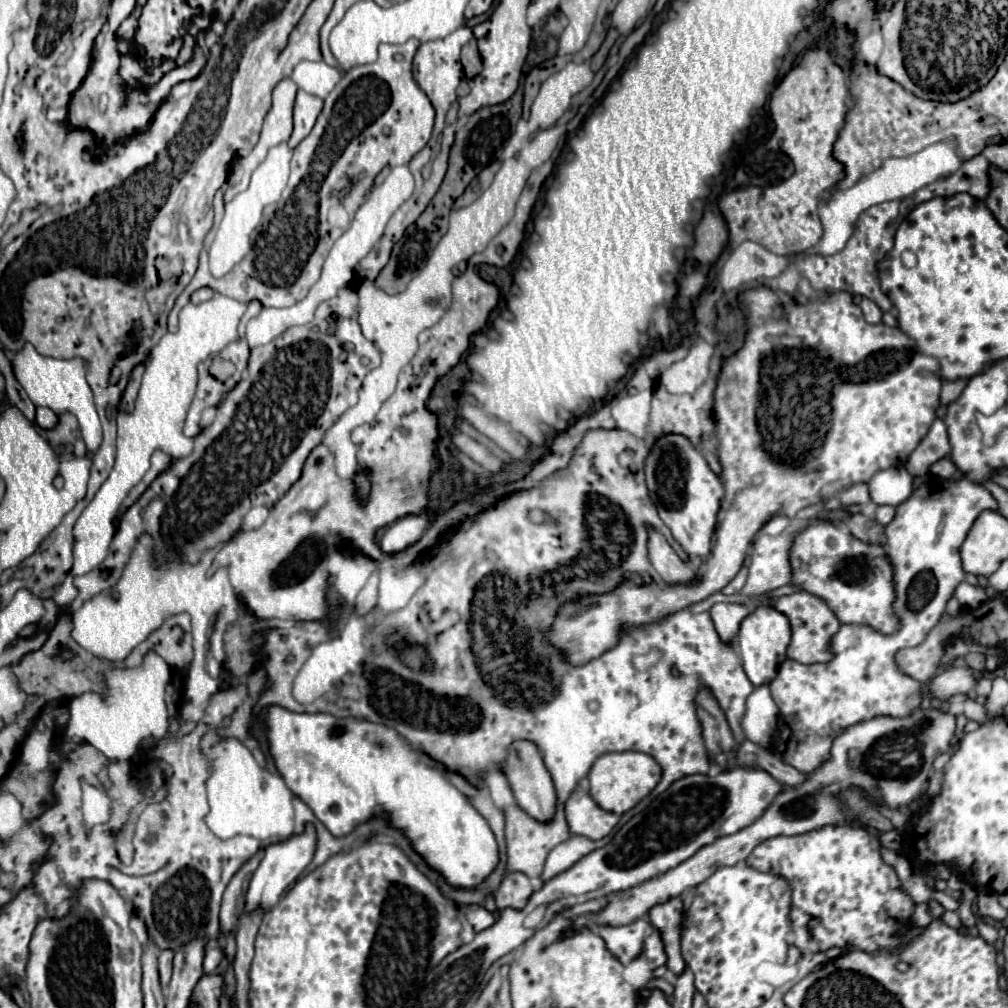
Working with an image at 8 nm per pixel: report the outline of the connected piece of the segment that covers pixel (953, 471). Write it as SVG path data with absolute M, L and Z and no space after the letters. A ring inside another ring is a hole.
M944 458L944 460L936 462L936 464L930 468L930 472L932 472L934 476L942 478L942 480L958 480L958 478L964 476L964 474L954 466L954 462L952 462L950 458Z

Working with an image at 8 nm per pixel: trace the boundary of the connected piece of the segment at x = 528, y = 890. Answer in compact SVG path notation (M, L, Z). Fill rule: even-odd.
M510 872L498 892L496 892L496 906L498 910L506 910L506 908L514 908L514 910L522 910L528 902L528 898L534 894L530 878L520 874L520 872Z

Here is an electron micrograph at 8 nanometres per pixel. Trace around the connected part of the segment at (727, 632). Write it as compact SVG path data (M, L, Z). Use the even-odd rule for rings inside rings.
M720 602L710 608L710 616L714 622L714 628L724 644L732 644L738 636L740 624L746 616L750 616L756 610L756 606L738 604L738 602Z

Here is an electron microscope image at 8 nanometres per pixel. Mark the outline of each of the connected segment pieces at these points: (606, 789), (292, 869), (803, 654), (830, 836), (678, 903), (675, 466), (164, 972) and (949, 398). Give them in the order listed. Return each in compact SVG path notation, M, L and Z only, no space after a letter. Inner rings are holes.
M608 752L602 754L588 772L590 796L598 802L602 810L624 814L632 810L660 780L660 766L652 756L642 752Z
M306 826L304 834L294 834L292 838L288 838L288 842L280 842L280 844L272 844L266 848L264 858L260 860L252 880L250 880L250 888L246 894L246 914L254 912L254 910L270 910L280 896L284 894L284 890L294 884L298 880L298 876L302 874L302 870L310 864L312 856L314 856L314 846L316 846L316 834L312 826Z
M798 590L790 596L778 598L774 608L778 612L782 612L784 616L788 616L788 620L790 620L792 640L788 644L788 658L802 662L802 664L828 662L828 658L832 658L830 652L828 652L828 642L832 640L832 636L840 628L840 620L836 618L836 614L828 608L828 604L824 600L820 600L818 596L814 596L806 590Z
M824 826L824 830L814 830L812 834L800 836L776 836L764 840L746 858L746 864L764 872L778 874L786 878L792 886L792 944L796 948L808 948L810 952L826 952L830 948L844 950L866 950L876 954L888 950L890 954L906 948L906 936L900 934L900 922L912 920L916 902L904 892L896 870L886 864L880 856L880 842L866 828L852 826Z
M672 898L672 902L664 902L664 906L656 906L656 910L652 910L652 914L648 916L652 926L662 936L664 950L668 956L666 968L676 976L680 976L686 968L680 956L680 932L682 932L682 918L684 918L682 898Z
M664 436L652 446L650 456L646 458L646 482L650 498L656 504L662 522L672 530L674 540L688 556L706 558L724 490L720 478L708 468L702 454L696 452L684 436Z
M164 950L160 956L158 956L158 972L160 972L160 984L162 984L162 990L166 990L168 982L170 982L170 974L172 974L172 958L174 958L174 952L172 950Z
M960 378L960 380L952 380L952 382L944 382L942 392L940 392L940 402L942 402L944 406L948 406L950 402L954 402L954 400L962 394L962 390L964 390L966 384L968 384L968 378Z

